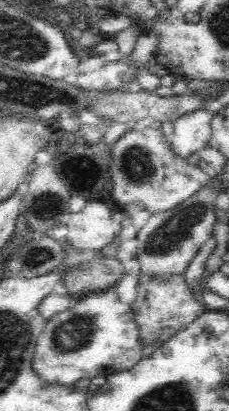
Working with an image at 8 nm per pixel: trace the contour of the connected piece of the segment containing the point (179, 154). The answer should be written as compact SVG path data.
M198 110L175 120L169 143L176 160L187 160L193 154L198 154L201 148L208 146L213 117L205 116L205 110Z

